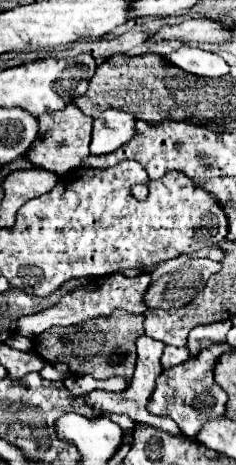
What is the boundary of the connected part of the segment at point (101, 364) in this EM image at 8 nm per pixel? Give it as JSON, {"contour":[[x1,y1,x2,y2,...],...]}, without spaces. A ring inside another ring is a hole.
{"contour":[[116,309,112,315,96,317,94,321,86,321,80,327,54,326,34,341,34,349,48,363,66,363,72,375,92,375,96,379,108,379,114,375,130,375,132,369,126,363,136,361,136,339,144,333,142,323,144,323,144,315,132,315,132,313,126,313,124,309],[116,353,128,353,128,355,122,361,122,365,108,365,108,357]]}

